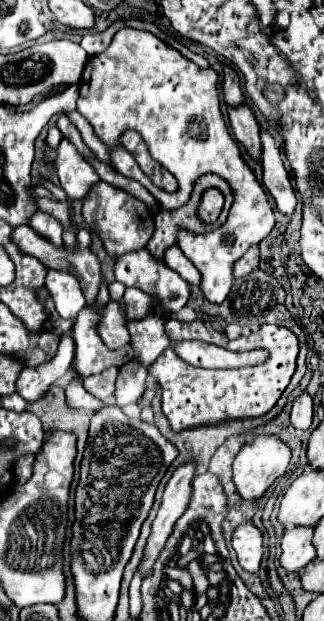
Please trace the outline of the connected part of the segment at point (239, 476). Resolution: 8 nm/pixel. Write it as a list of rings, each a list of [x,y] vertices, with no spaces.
[[[256,436],[250,444],[244,444],[234,460],[234,484],[244,500],[258,500],[268,486],[280,478],[290,462],[290,448],[278,436]]]

